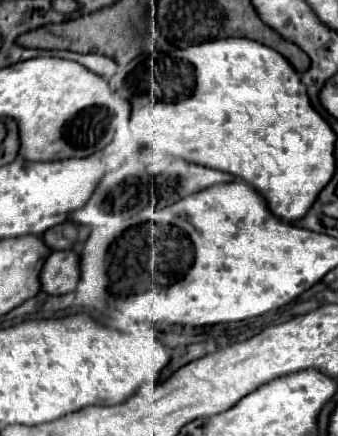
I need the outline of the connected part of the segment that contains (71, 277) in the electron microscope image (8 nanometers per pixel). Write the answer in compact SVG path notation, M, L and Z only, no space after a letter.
M53 251L41 271L41 287L49 295L65 295L79 283L79 253Z

